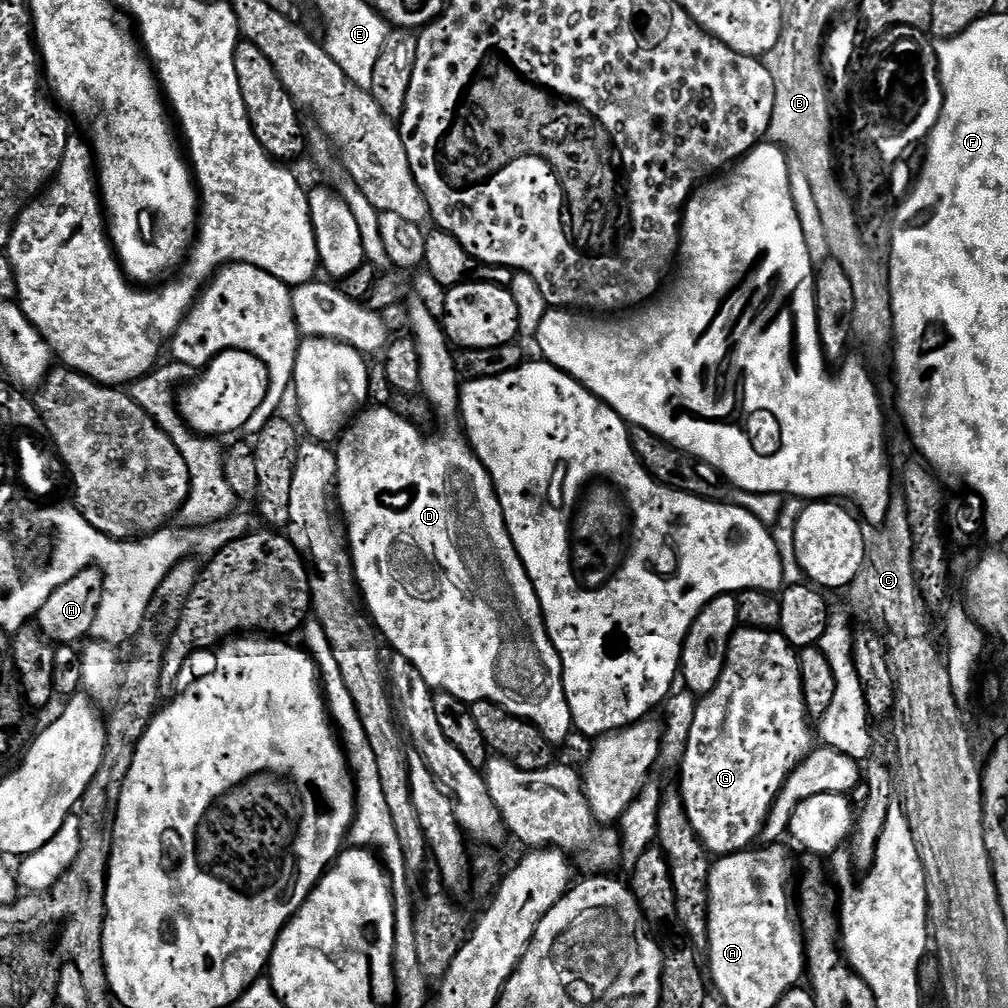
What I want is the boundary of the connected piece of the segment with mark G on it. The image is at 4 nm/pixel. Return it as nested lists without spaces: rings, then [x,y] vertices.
[[[741,627],[729,643],[717,685],[697,703],[690,742],[686,742],[686,754],[678,769],[678,791],[686,818],[690,818],[690,826],[707,852],[716,858],[729,856],[751,849],[761,839],[772,804],[788,776],[814,748],[812,736],[814,740],[814,728],[804,704],[797,649],[779,631]]]

